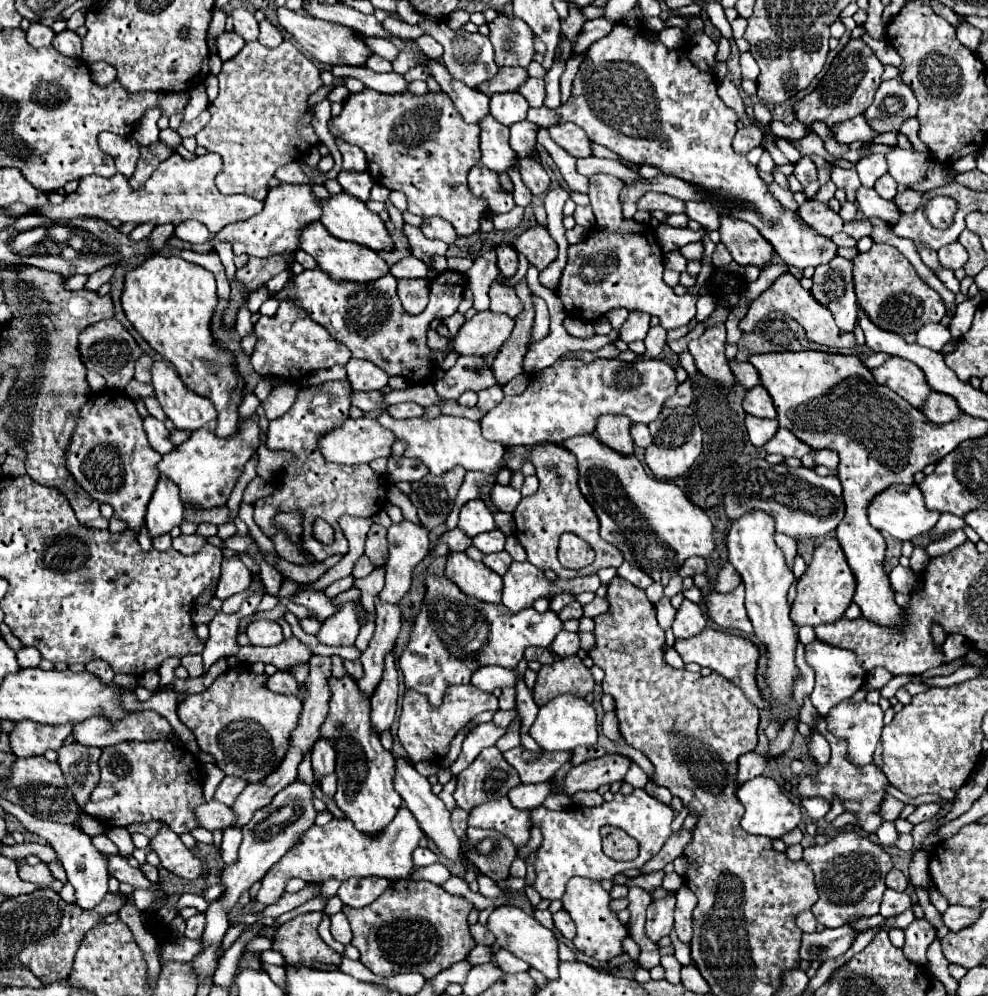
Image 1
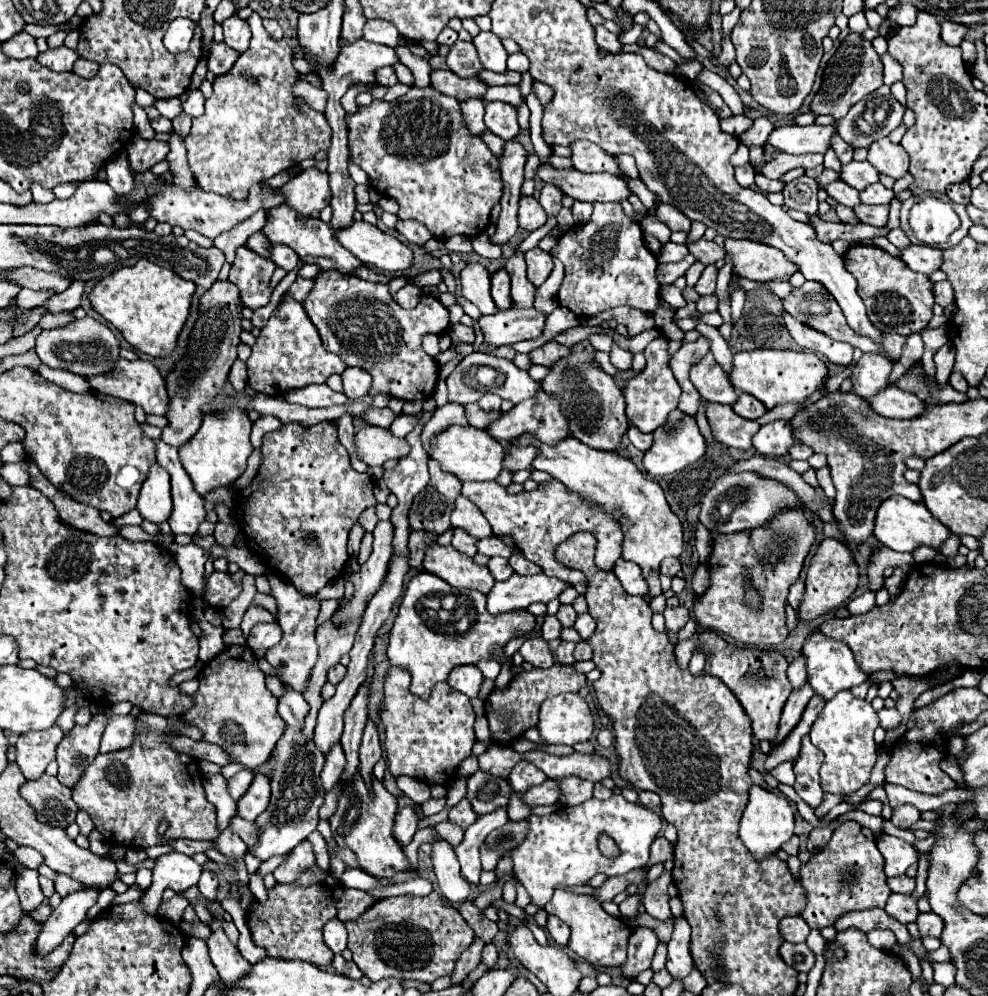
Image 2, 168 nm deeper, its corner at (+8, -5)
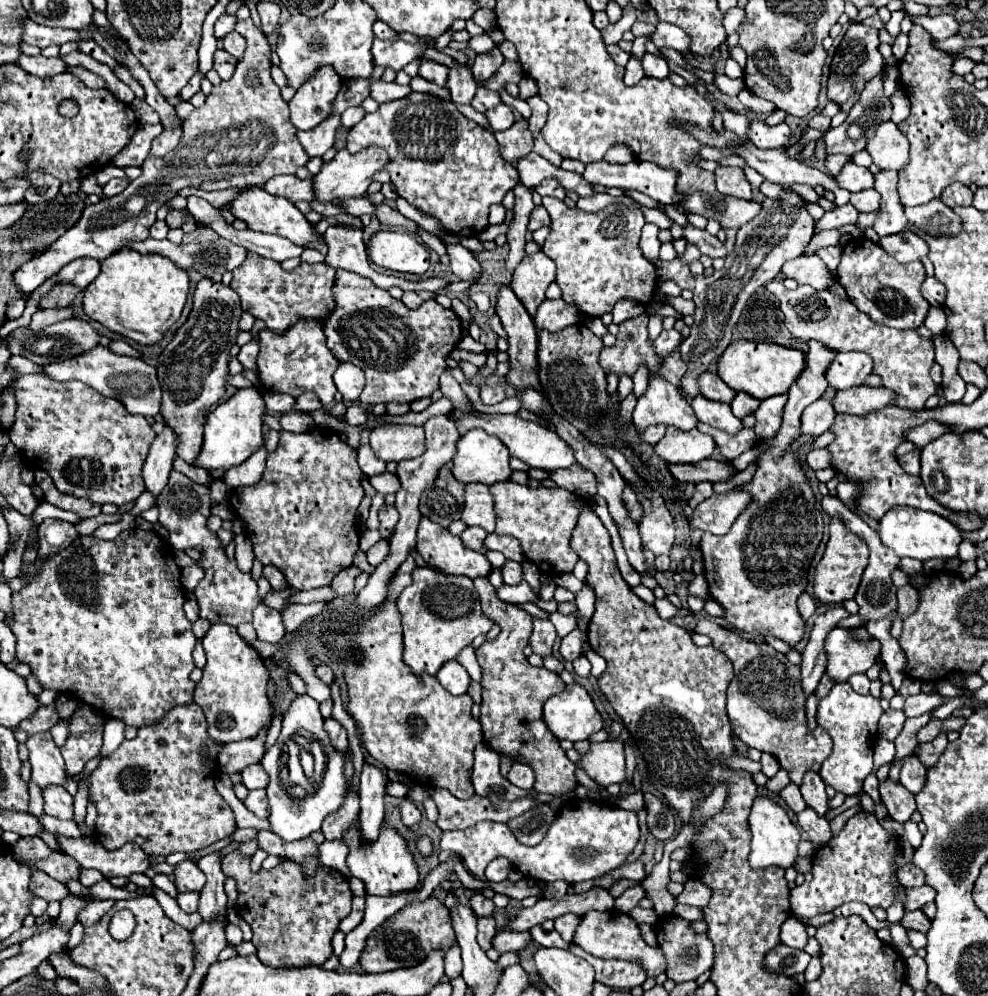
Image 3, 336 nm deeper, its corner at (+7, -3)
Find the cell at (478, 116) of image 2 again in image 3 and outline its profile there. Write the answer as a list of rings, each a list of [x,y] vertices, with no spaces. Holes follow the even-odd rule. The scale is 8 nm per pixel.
[[[459,64],[457,68],[449,68],[449,76],[447,76],[447,88],[451,92],[453,102],[457,104],[469,104],[475,96],[477,84],[471,76],[471,68],[465,64]]]

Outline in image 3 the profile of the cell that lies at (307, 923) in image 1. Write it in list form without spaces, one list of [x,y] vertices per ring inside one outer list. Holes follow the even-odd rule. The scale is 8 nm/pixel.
[[[229,852],[223,858],[223,872],[225,876],[233,876],[237,880],[237,890],[239,898],[235,902],[235,912],[243,916],[243,920],[251,926],[253,930],[253,944],[257,948],[257,958],[263,964],[269,964],[271,968],[303,968],[303,966],[321,966],[329,956],[333,954],[331,948],[331,938],[337,932],[337,926],[341,918],[345,918],[351,912],[351,890],[347,884],[347,878],[339,874],[333,868],[319,868],[317,876],[307,878],[301,868],[295,862],[285,860],[273,870],[259,870],[253,872],[249,866],[251,858],[241,856],[239,852]]]

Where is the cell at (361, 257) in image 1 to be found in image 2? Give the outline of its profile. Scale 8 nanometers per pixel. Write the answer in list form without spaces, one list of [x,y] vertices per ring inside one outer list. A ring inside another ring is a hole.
[[[276,206],[276,208],[268,210],[266,226],[262,230],[270,242],[290,246],[304,264],[316,264],[322,270],[340,270],[340,274],[348,274],[348,276],[354,276],[356,270],[362,266],[362,262],[354,254],[350,254],[348,250],[344,250],[344,246],[340,246],[336,242],[332,228],[328,224],[324,224],[322,220],[312,218],[312,216],[296,214],[288,206]]]

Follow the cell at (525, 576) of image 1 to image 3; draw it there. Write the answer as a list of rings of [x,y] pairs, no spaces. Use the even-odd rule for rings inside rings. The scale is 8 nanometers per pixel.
[[[521,582],[521,584],[517,584],[517,586],[507,586],[507,584],[503,584],[503,586],[497,590],[497,596],[499,596],[499,600],[509,602],[509,604],[523,604],[523,602],[531,602],[531,600],[537,598],[537,596],[533,594],[533,590],[529,588],[529,584],[525,584],[525,582]]]

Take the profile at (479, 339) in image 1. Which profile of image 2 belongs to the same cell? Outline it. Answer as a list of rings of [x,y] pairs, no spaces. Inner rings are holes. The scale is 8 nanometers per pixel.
[[[528,308],[528,310],[500,310],[492,316],[480,316],[478,328],[482,330],[484,344],[488,348],[500,348],[504,344],[514,344],[520,340],[538,338],[544,328],[546,314]]]

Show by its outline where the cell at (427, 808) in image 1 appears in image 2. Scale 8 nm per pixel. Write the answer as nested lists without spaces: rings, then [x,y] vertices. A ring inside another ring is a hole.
[[[444,838],[432,840],[430,846],[432,846],[432,864],[442,896],[450,904],[466,900],[470,894],[470,884],[460,874],[460,864],[456,862],[454,848]]]

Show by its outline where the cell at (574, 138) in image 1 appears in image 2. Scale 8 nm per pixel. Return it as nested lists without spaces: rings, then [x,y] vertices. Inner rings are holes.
[[[576,140],[570,150],[574,168],[580,172],[612,172],[616,176],[622,174],[620,166],[616,164],[616,158],[604,154],[604,150],[600,150],[600,146],[596,146],[594,142]]]

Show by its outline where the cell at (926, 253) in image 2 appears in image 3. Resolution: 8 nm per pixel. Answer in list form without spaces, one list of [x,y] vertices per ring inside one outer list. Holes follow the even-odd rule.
[[[903,230],[903,232],[897,232],[897,234],[891,234],[891,236],[885,236],[879,240],[881,248],[893,256],[895,260],[899,262],[913,262],[913,260],[921,260],[927,256],[929,248],[925,244],[923,238],[919,238],[917,234],[909,232],[909,230]]]

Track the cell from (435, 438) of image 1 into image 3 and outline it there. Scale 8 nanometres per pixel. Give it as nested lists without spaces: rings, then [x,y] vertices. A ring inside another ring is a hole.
[[[475,428],[469,430],[457,442],[457,454],[453,458],[453,476],[459,482],[481,482],[481,484],[497,484],[507,482],[511,478],[511,452],[497,440],[489,436],[485,430]]]

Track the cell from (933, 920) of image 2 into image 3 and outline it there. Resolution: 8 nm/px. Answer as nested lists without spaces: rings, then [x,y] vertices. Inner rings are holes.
[[[905,910],[903,918],[899,920],[899,924],[905,928],[905,930],[919,930],[919,932],[927,932],[929,926],[931,926],[931,920],[921,912],[921,910],[915,910],[915,912],[909,912]]]

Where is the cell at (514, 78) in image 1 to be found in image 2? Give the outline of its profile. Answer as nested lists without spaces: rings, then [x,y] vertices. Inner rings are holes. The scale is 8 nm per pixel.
[[[434,70],[430,74],[430,80],[432,80],[432,88],[436,88],[446,96],[456,98],[458,102],[466,102],[468,98],[484,98],[486,90],[490,88],[480,78],[460,78],[450,70]]]

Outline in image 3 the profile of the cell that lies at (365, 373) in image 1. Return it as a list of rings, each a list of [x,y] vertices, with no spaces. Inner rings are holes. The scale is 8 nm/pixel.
[[[345,362],[345,364],[339,364],[339,368],[335,372],[335,386],[343,394],[345,402],[353,402],[359,398],[363,386],[365,386],[365,376],[363,376],[361,368]]]

